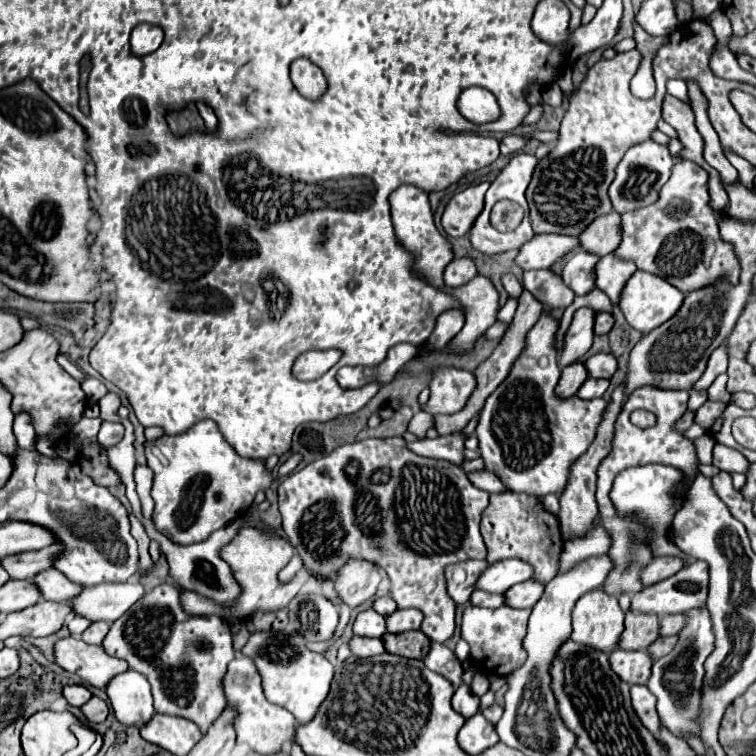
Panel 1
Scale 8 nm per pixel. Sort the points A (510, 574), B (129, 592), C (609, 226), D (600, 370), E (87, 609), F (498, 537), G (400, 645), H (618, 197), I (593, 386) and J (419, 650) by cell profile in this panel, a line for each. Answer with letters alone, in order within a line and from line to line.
A
B E
C
D
F
G J
H
I

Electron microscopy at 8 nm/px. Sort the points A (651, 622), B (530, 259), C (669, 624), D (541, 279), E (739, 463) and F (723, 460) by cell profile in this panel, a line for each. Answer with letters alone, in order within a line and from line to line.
A
B
C
D
E F

